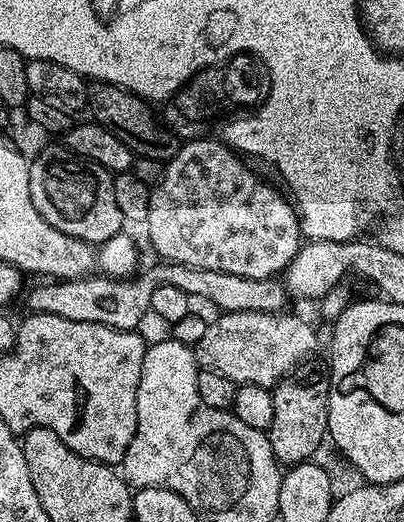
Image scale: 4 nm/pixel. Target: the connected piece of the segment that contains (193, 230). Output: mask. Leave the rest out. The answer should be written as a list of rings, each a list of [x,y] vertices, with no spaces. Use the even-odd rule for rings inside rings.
[[[201,137],[181,142],[178,153],[167,160],[164,176],[152,187],[146,224],[148,239],[160,254],[157,256],[170,263],[214,269],[218,273],[234,273],[251,279],[279,276],[301,249],[300,216],[291,198],[279,186],[271,187],[266,180],[259,179],[237,152],[216,139]]]

